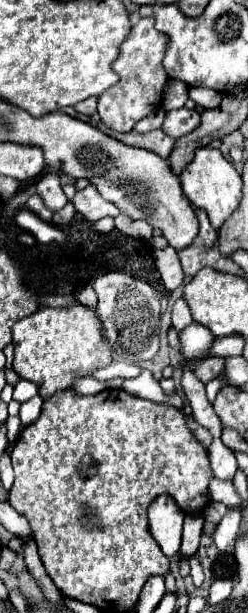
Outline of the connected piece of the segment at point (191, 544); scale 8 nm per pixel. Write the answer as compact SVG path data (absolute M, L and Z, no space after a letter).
M187 515L185 517L185 527L183 527L183 543L179 557L191 559L197 549L199 549L199 539L201 539L201 529L203 529L203 517L199 515Z

